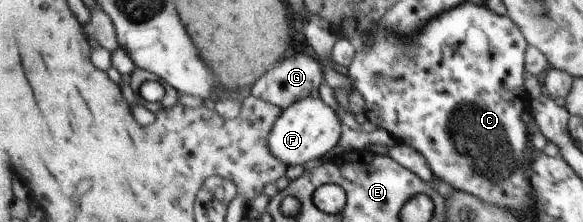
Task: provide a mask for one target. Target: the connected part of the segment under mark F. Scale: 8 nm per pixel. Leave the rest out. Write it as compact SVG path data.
M307 97L284 109L269 137L271 152L289 166L307 164L333 150L341 140L342 120L320 97Z

